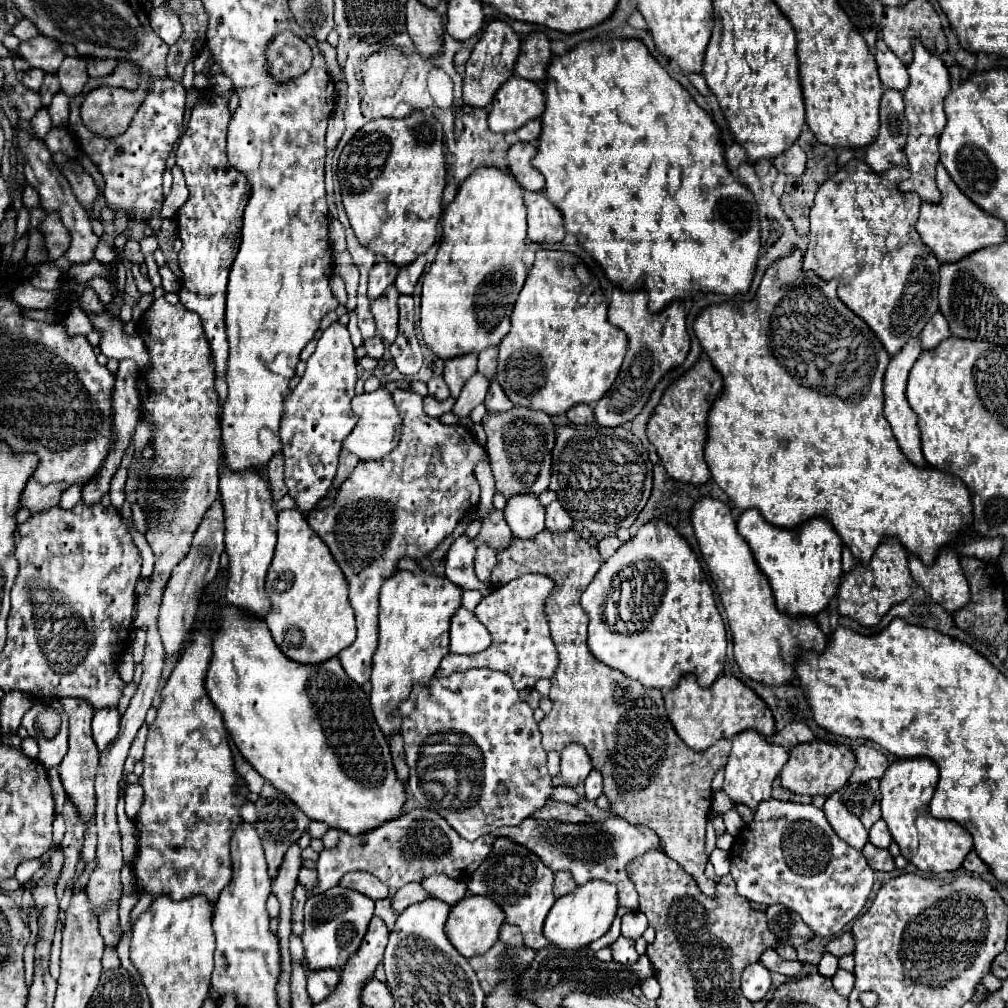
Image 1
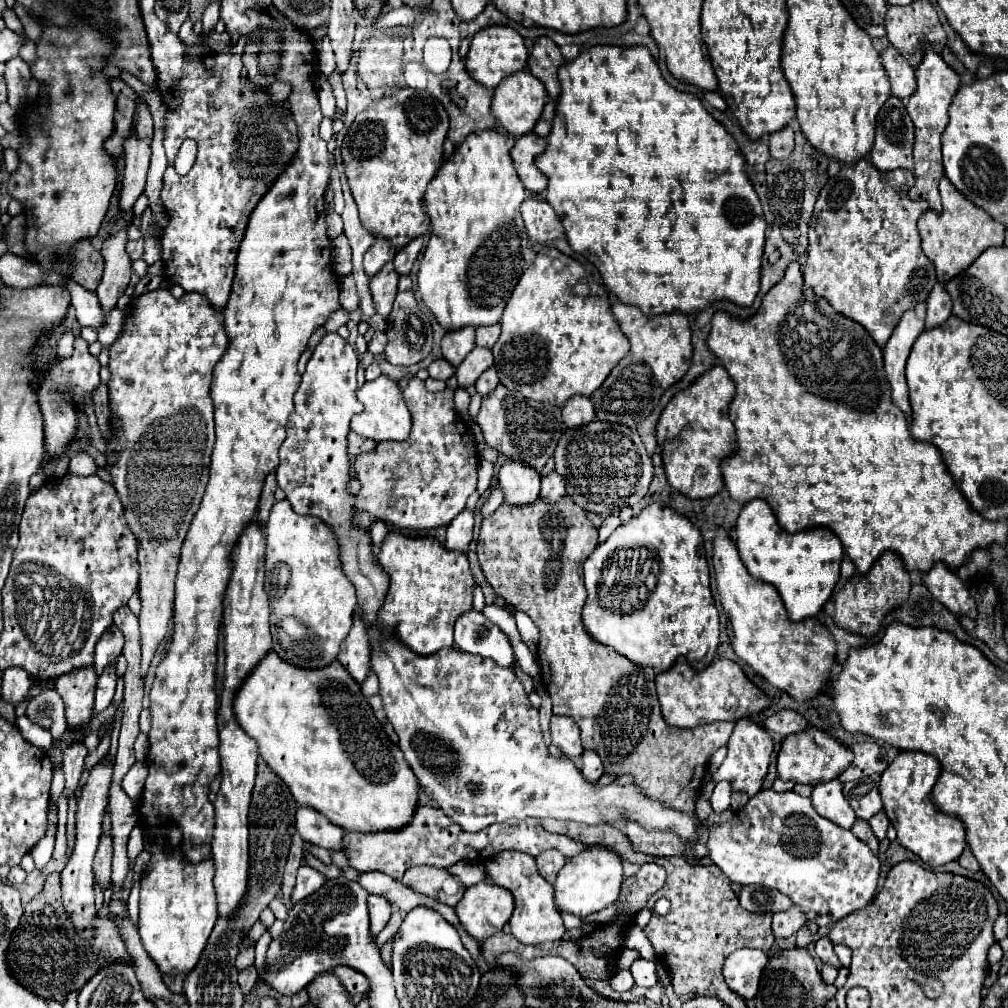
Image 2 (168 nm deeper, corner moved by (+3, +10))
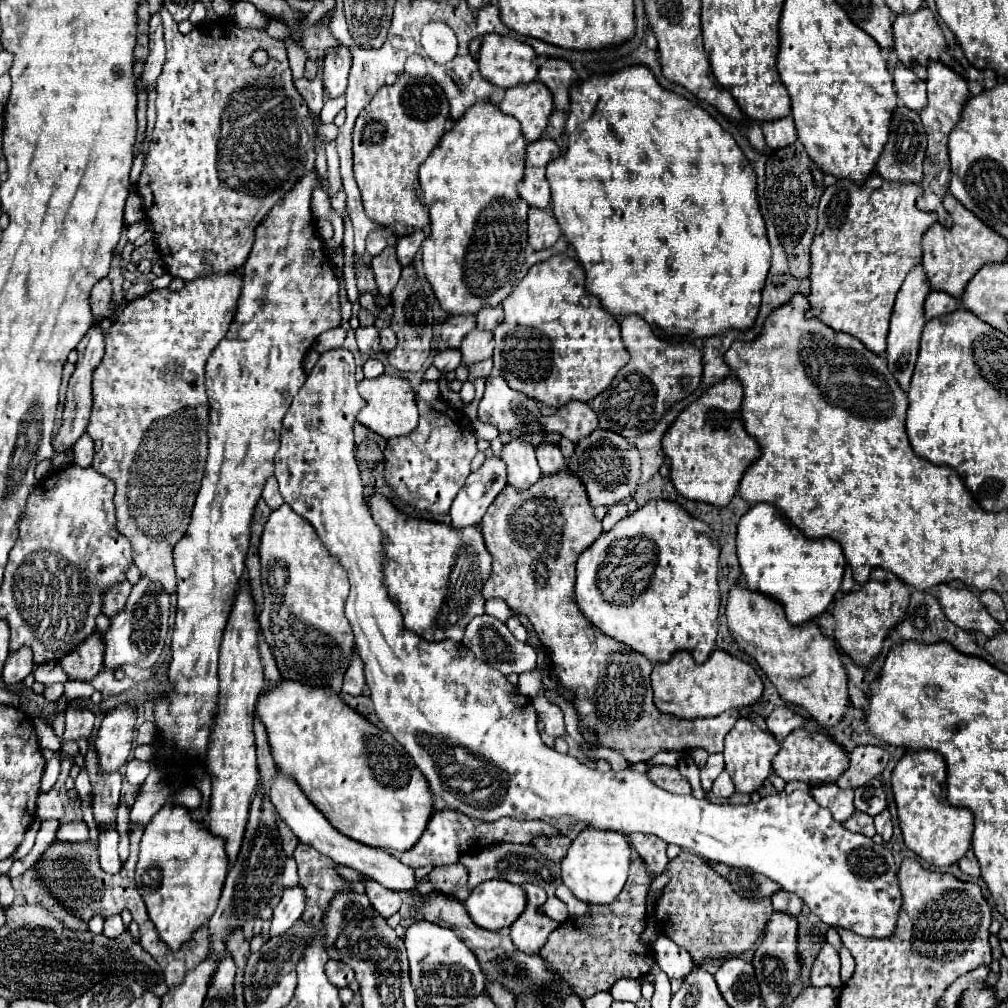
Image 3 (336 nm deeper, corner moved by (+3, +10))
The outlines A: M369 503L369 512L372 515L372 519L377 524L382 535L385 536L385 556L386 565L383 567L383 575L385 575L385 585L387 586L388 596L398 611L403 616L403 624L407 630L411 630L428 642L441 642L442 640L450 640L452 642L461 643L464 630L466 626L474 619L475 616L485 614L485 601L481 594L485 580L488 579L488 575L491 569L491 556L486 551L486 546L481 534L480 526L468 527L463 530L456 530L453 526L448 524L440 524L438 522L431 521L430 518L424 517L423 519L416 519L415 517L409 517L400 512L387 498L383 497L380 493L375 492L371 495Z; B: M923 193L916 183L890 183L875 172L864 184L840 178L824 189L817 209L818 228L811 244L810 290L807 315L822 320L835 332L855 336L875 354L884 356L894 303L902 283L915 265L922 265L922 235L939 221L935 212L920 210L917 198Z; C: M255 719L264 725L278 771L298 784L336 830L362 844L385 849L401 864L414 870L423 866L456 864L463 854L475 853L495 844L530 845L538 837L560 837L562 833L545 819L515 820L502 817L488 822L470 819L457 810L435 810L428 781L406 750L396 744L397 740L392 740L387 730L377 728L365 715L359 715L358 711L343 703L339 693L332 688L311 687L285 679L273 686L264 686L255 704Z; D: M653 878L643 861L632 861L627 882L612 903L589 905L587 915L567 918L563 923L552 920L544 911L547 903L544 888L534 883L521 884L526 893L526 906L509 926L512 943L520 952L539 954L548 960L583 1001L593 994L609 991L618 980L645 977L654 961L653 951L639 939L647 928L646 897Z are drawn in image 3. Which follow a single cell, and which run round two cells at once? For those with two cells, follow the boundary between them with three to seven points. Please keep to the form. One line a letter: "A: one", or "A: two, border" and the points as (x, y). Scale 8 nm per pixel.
A: one
B: one
C: two, border (435, 810), (430, 815), (419, 838), (411, 847), (403, 851), (385, 849)
D: two, border (561, 923), (547, 936), (538, 951), (539, 953)

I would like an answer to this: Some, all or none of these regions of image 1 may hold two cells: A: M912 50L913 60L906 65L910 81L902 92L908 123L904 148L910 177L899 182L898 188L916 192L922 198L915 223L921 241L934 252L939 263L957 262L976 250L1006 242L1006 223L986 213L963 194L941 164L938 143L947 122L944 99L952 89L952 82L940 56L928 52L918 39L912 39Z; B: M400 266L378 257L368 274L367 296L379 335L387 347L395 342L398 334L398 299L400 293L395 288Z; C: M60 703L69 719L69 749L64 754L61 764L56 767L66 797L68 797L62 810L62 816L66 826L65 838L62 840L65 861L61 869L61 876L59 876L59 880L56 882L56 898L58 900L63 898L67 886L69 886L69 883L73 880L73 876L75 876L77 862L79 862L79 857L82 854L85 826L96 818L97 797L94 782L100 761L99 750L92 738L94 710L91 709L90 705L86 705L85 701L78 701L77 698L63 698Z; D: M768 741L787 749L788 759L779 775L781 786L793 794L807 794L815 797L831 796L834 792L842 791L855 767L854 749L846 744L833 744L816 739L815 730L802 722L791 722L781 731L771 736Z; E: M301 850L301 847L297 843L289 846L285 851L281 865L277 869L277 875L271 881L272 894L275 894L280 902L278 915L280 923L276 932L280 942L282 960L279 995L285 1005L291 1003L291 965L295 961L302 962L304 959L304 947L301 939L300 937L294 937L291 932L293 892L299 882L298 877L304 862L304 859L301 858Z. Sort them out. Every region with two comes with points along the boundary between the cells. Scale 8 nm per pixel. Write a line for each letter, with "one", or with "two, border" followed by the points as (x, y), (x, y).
A: two, border (939, 161), (935, 165), (934, 179), (940, 198), (933, 202), (922, 201)
B: two, border (393, 285), (391, 284), (375, 300), (370, 301)
C: two, border (68, 798), (76, 812), (84, 826)
D: two, border (815, 739), (795, 745), (788, 751)
E: two, border (292, 935), (289, 938), (289, 959), (292, 962)

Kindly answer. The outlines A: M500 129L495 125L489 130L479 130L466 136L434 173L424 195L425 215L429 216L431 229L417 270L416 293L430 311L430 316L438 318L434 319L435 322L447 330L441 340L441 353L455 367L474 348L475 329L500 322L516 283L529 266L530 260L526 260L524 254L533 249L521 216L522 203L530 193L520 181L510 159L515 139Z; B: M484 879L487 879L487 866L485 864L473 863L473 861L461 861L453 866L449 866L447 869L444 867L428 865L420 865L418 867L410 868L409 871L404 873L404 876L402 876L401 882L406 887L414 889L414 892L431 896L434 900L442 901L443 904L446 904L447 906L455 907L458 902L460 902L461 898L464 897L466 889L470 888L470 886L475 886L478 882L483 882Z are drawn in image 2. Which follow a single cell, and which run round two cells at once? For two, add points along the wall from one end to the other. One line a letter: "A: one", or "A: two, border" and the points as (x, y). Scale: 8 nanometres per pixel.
A: two, border (474, 329), (470, 325), (465, 325), (447, 331)
B: two, border (446, 870), (457, 878), (467, 888)

